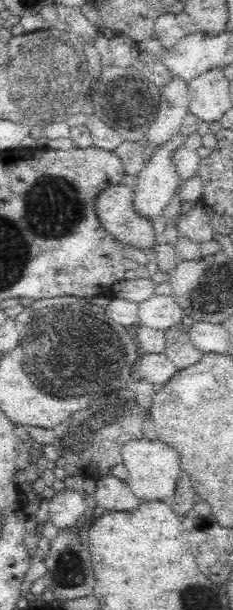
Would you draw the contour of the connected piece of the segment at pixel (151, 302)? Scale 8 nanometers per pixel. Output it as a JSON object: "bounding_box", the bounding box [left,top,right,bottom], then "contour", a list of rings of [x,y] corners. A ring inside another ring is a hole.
{"bounding_box":[138,294,184,330],"contour":[[[153,294],[149,299],[138,304],[139,324],[158,330],[180,326],[184,311],[171,295]]]}

